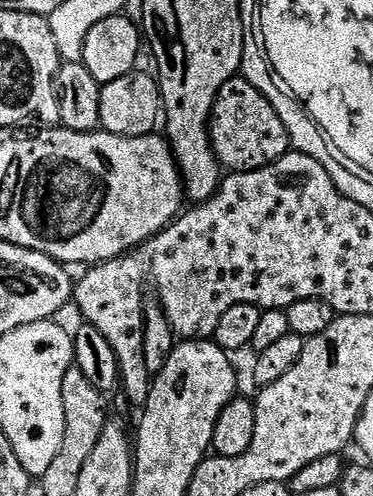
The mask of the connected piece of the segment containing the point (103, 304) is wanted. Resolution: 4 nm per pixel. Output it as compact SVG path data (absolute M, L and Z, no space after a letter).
M114 259L86 271L87 276L74 283L72 301L80 314L92 325L82 328L82 334L74 339L74 359L81 356L81 346L89 342L105 341L117 360L121 386L131 403L142 407L152 390L152 377L145 376L143 362L143 318L141 314L148 304L148 277L134 268L126 259Z

